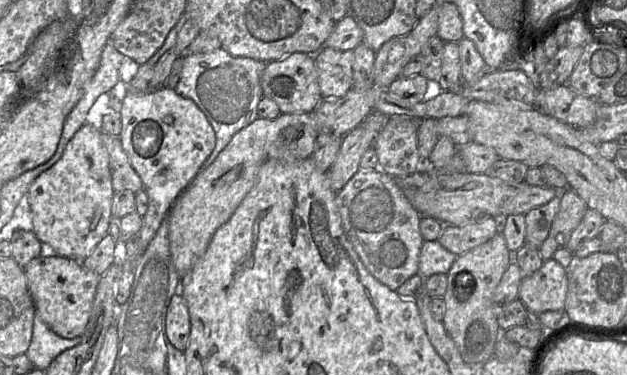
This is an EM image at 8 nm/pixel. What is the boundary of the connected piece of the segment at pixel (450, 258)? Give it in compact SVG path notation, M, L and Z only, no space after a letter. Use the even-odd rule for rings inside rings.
M424 241L419 254L418 274L424 279L434 274L447 274L456 257L438 241Z

